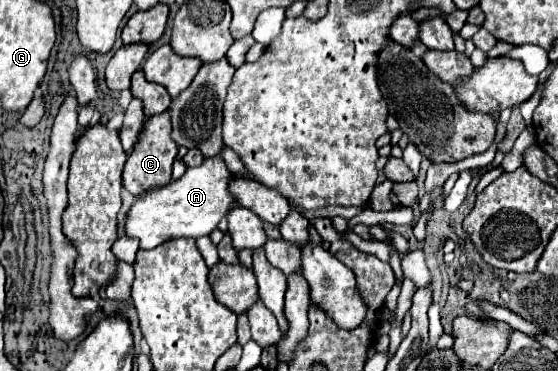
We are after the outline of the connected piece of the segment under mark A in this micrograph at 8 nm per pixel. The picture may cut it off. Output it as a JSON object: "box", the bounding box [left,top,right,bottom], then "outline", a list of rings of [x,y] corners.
{"box":[125,155,235,249],"outline":[[[221,155],[207,157],[199,167],[187,169],[177,181],[137,195],[125,219],[125,233],[137,237],[143,249],[153,249],[171,239],[197,239],[209,235],[235,201],[227,191],[229,177],[231,173]]]}

